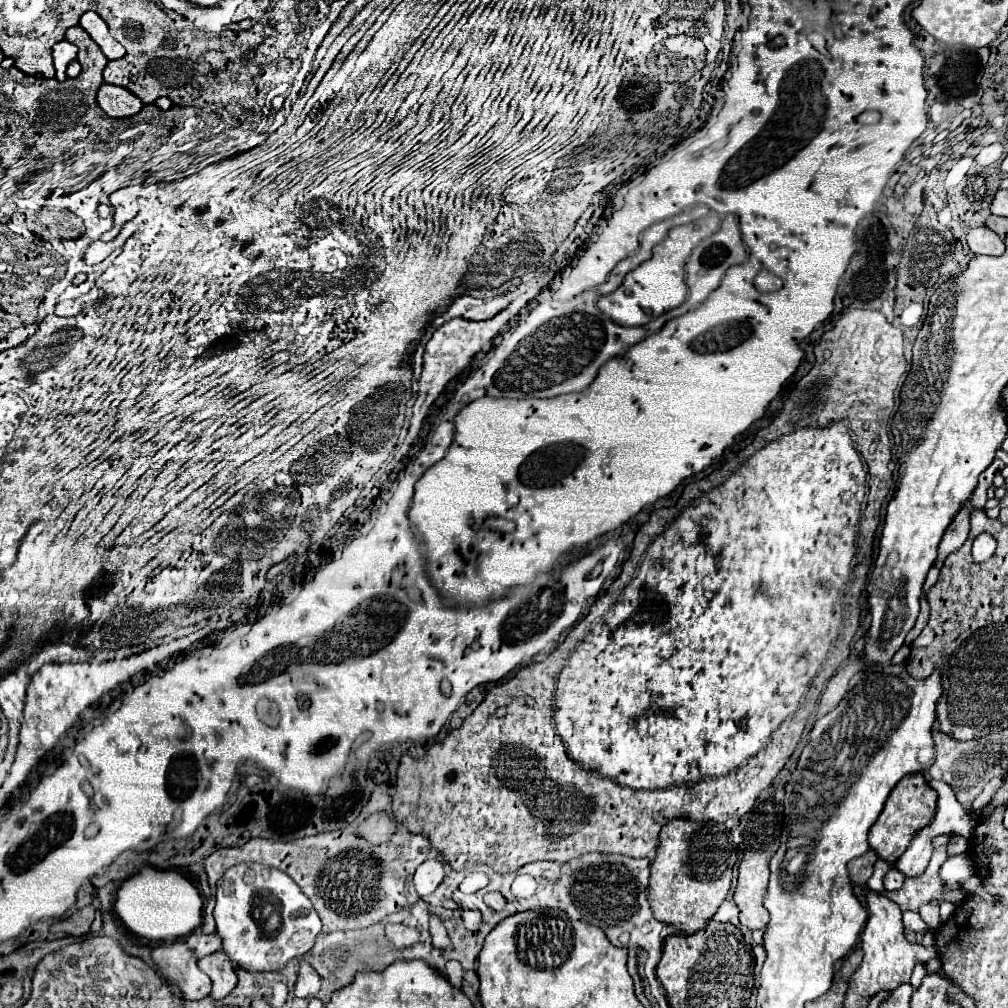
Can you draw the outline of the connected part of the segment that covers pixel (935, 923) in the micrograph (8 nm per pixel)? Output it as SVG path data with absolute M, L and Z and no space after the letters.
M926 903L926 905L922 905L922 907L920 907L920 917L924 919L924 923L926 923L930 929L938 929L938 927L942 925L938 905L934 905L934 903Z

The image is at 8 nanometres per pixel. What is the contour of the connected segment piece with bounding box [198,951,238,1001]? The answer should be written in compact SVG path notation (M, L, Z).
M212 953L208 957L204 957L202 961L198 961L198 967L212 979L212 993L210 997L224 999L234 987L236 987L236 973L234 973L234 965L230 963L230 959L224 953Z

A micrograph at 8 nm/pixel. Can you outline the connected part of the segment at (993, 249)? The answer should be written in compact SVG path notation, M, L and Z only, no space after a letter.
M988 227L972 229L968 235L968 247L972 253L980 255L1002 255L1004 253L1004 241Z

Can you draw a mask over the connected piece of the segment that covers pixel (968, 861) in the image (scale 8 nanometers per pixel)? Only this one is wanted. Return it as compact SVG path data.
M968 853L948 857L946 863L940 867L940 879L952 891L960 889L962 881L966 881L972 875L974 875L974 865L972 865L972 857Z

